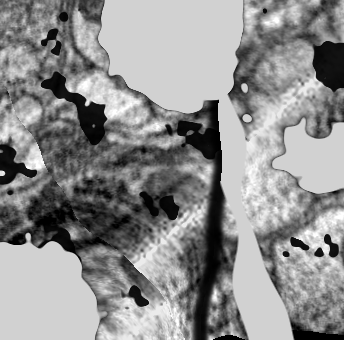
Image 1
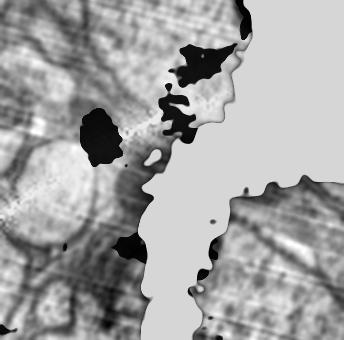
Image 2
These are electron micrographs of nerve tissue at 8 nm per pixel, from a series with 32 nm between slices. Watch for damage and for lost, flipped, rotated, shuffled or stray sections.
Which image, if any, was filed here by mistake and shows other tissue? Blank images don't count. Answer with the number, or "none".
none

